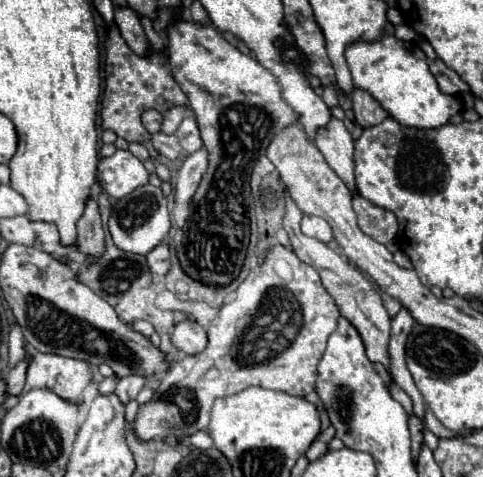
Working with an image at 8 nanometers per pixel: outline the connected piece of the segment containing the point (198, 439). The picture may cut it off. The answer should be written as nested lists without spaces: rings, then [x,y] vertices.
[[[196,432],[192,436],[186,436],[188,444],[196,446],[196,448],[210,448],[212,446],[212,438],[206,432]]]

